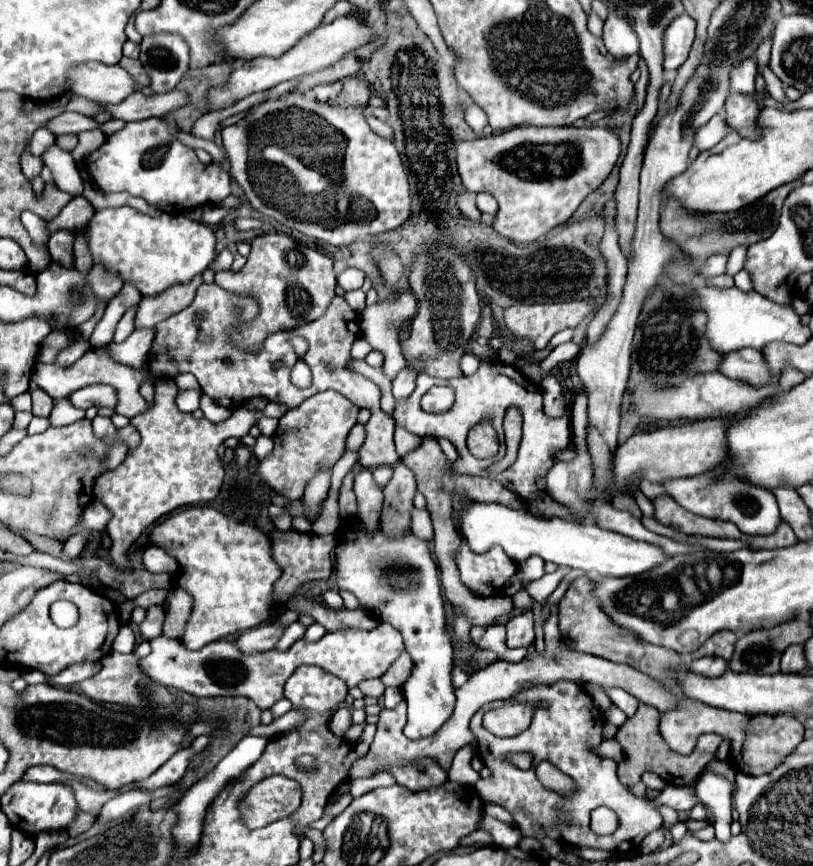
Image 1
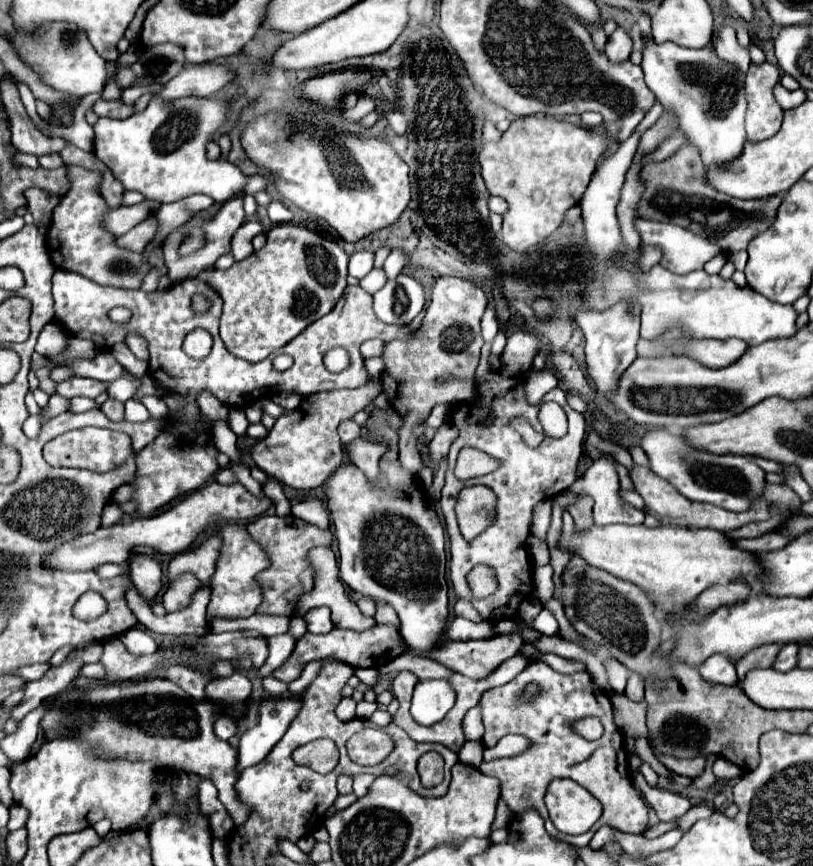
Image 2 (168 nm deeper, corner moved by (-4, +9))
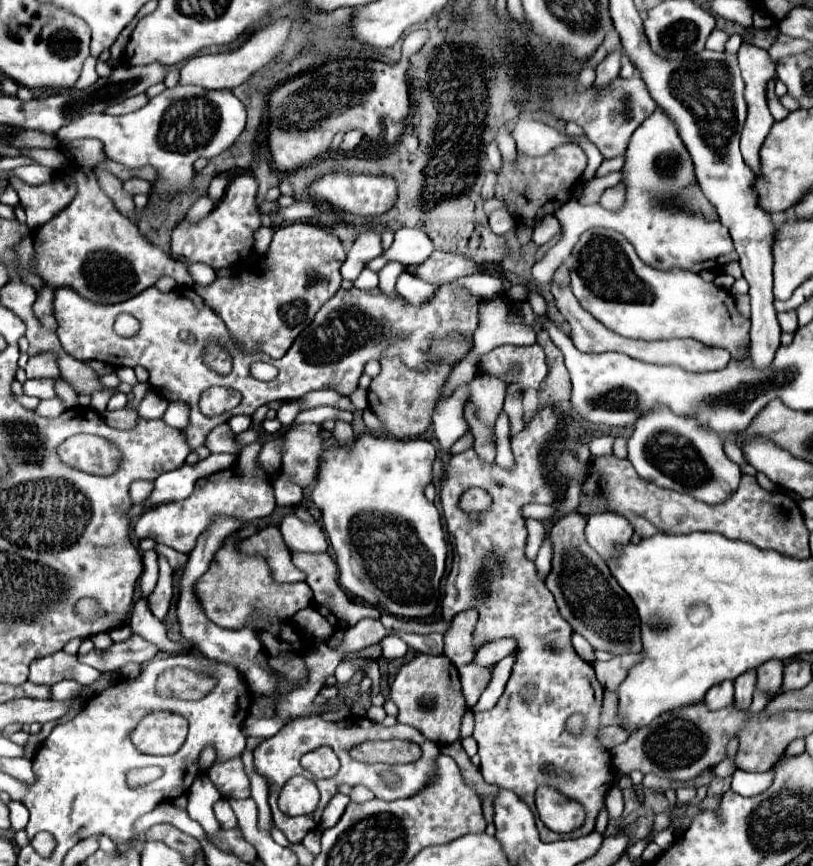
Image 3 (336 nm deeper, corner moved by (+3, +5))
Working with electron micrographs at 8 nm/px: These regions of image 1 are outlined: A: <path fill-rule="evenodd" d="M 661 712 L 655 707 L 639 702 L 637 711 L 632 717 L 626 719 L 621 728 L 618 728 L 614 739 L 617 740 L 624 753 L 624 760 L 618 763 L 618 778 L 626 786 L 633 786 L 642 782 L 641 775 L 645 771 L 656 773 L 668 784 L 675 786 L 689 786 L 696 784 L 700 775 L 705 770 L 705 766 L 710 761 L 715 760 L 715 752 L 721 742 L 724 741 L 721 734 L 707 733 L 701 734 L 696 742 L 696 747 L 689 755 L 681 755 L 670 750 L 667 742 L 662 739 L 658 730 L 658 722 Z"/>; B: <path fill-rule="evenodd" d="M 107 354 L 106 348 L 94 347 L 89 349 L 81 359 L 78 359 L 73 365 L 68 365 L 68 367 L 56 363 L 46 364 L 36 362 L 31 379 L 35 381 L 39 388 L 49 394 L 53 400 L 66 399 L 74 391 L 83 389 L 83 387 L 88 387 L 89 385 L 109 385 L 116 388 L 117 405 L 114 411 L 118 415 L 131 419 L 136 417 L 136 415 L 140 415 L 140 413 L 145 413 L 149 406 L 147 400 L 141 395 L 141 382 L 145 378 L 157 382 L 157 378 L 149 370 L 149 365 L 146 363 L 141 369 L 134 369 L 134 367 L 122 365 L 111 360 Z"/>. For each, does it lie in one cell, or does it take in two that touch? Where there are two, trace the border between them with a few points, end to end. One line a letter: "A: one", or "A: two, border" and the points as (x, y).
A: one
B: one

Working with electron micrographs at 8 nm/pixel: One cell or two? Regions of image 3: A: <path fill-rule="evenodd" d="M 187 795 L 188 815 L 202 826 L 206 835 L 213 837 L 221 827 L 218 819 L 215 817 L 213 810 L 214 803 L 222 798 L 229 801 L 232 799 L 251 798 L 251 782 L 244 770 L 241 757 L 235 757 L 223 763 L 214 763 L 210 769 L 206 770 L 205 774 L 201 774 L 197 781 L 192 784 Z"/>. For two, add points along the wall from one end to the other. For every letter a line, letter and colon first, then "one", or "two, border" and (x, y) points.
A: two, border (205, 773), (212, 785), (222, 797)

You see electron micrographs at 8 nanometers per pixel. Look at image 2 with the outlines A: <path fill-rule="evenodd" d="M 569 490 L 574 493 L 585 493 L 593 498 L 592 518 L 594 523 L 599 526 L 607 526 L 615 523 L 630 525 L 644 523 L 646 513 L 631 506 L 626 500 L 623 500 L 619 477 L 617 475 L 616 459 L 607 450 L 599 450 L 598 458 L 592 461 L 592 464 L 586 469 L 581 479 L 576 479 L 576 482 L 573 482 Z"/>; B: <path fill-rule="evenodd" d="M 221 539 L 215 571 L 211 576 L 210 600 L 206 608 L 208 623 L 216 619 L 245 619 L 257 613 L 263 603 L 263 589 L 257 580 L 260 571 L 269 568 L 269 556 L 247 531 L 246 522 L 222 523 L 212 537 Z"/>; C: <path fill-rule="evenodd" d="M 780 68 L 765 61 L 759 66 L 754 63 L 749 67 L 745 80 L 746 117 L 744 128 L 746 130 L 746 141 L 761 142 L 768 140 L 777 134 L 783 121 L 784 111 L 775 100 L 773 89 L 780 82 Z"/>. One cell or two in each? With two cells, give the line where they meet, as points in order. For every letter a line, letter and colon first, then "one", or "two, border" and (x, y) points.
A: one
B: one
C: one

